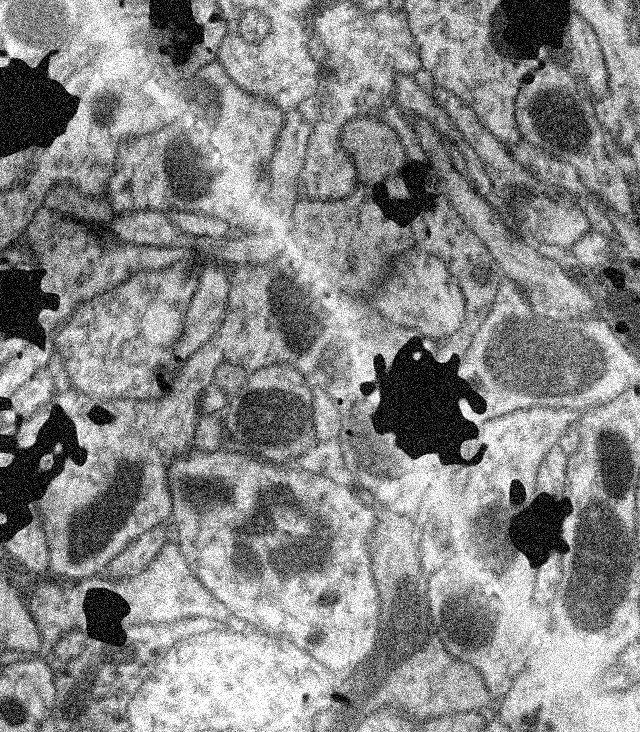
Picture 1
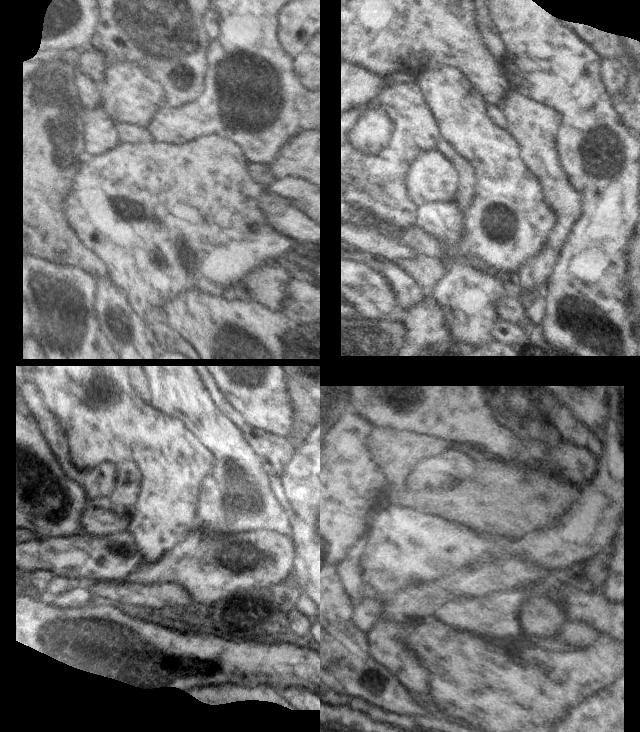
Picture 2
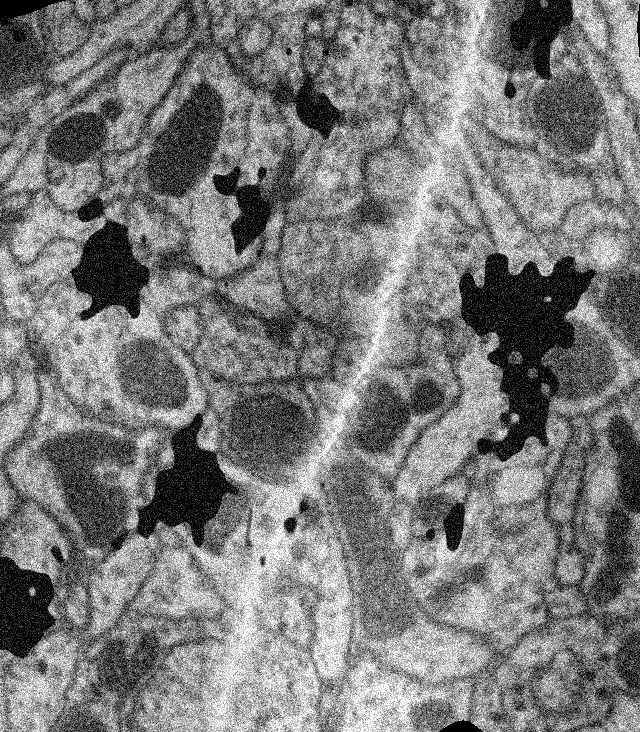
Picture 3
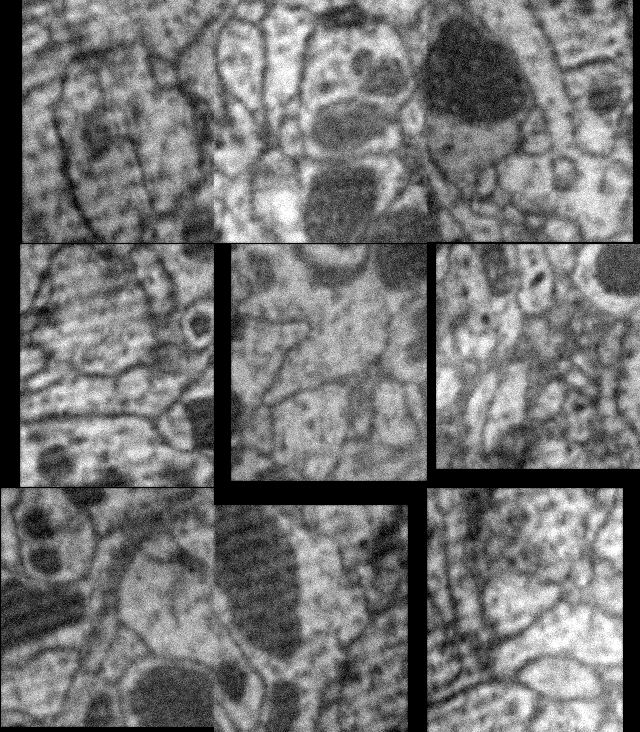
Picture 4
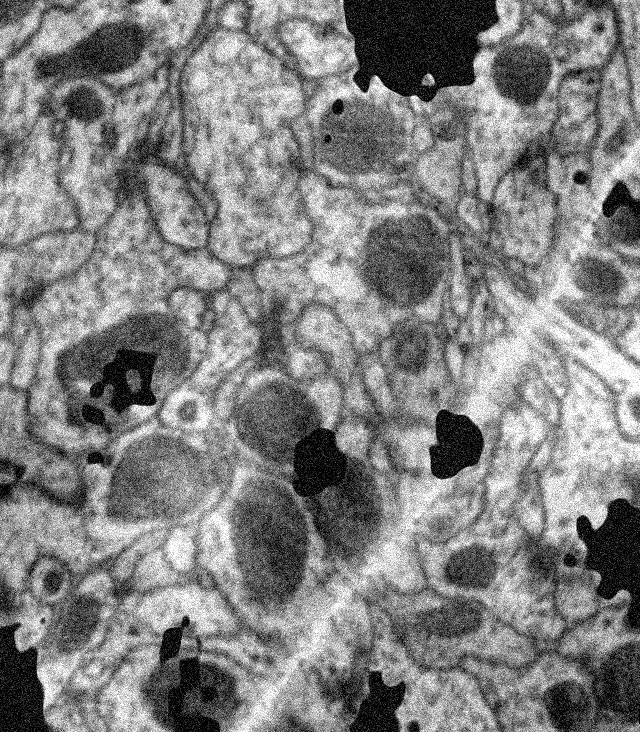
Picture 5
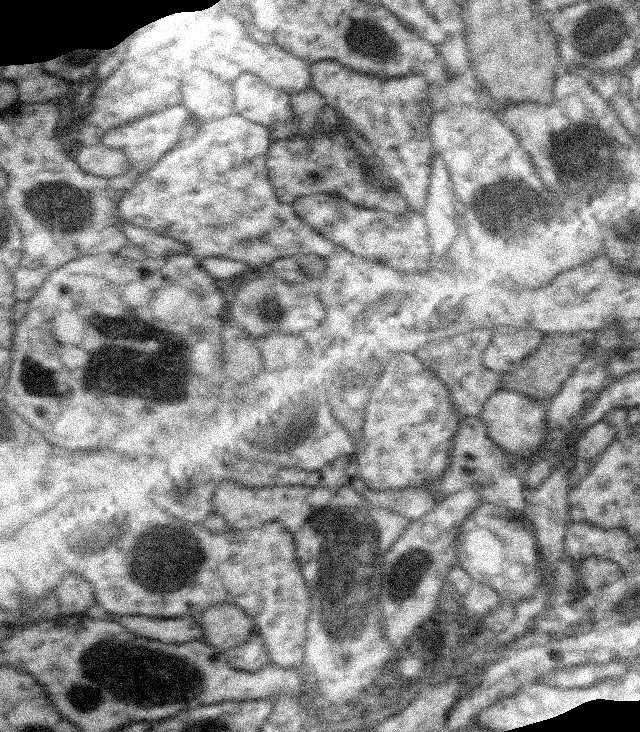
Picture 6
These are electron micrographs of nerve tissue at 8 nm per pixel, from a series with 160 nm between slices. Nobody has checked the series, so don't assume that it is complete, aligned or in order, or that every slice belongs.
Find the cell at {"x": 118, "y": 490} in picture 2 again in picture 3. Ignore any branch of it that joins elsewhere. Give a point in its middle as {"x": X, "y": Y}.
{"x": 564, "y": 491}

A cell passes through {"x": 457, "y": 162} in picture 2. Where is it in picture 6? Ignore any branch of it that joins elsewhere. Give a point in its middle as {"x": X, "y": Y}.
{"x": 306, "y": 107}

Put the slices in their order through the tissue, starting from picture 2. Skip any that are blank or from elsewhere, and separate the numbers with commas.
2, 6, 1, 3, 5, 4

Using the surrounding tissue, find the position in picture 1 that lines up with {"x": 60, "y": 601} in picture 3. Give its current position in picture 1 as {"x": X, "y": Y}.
{"x": 46, "y": 623}

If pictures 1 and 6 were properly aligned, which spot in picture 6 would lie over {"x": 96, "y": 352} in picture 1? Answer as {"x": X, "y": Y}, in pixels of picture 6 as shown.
{"x": 313, "y": 139}

